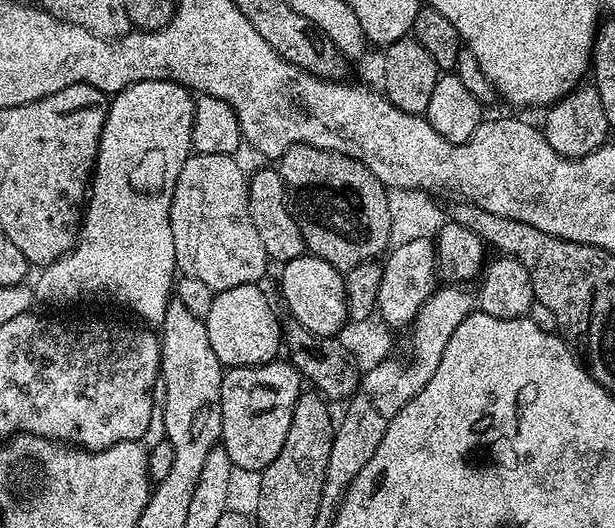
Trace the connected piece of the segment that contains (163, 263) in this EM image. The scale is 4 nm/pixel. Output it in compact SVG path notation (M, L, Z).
M145 80L125 88L110 99L75 249L38 271L39 279L33 282L33 294L38 301L40 298L51 306L63 306L90 294L108 294L121 305L128 306L139 317L136 319L147 324L162 323L167 306L173 301L173 287L177 281L171 201L177 176L181 176L185 160L193 153L191 133L194 111L192 91L180 82Z

